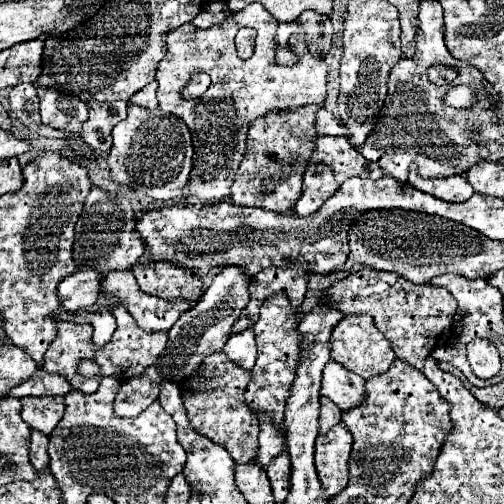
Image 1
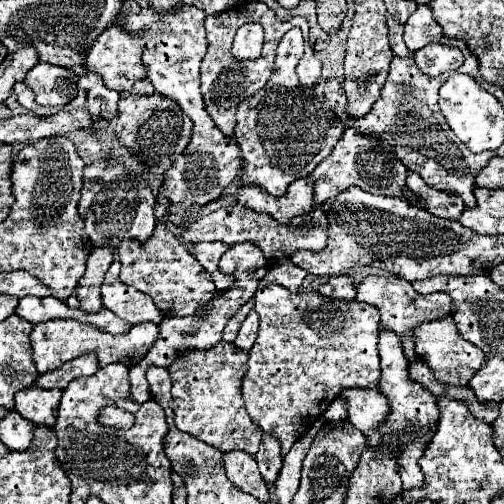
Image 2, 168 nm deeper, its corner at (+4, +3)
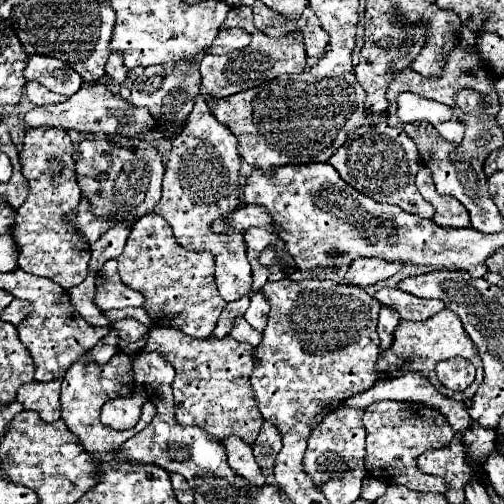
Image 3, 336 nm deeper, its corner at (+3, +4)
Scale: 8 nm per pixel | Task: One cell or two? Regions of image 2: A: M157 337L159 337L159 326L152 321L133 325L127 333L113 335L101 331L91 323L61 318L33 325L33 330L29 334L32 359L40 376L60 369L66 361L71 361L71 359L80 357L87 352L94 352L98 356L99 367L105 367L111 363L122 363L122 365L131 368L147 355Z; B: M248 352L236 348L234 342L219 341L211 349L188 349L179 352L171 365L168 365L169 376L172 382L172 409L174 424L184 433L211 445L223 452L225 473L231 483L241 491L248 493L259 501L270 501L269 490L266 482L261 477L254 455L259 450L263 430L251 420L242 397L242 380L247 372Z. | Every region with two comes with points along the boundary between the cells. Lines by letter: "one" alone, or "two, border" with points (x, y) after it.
A: one
B: two, border (223, 453), (240, 449), (249, 452), (253, 456)

